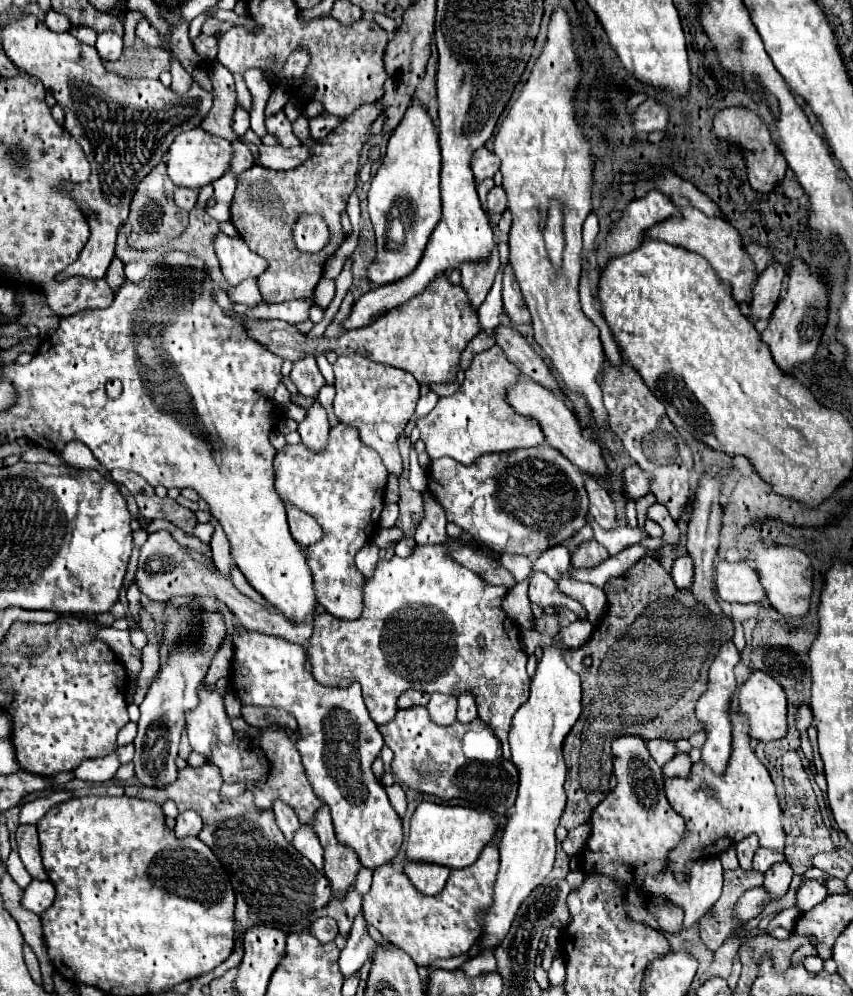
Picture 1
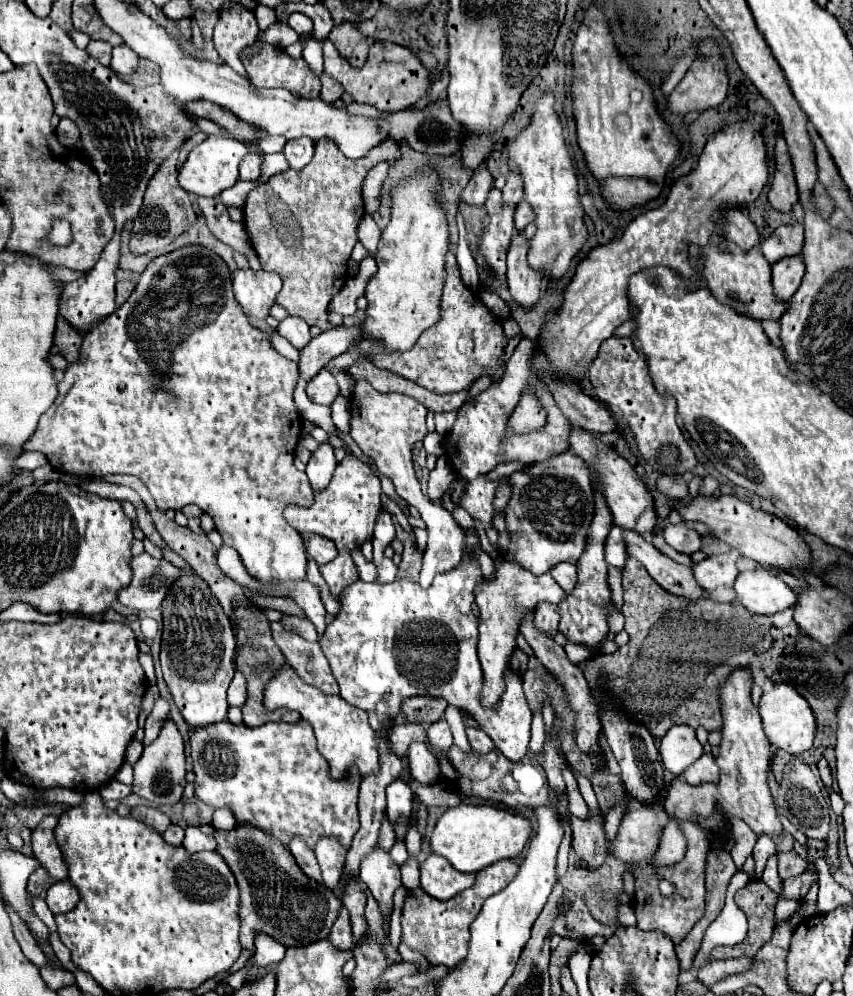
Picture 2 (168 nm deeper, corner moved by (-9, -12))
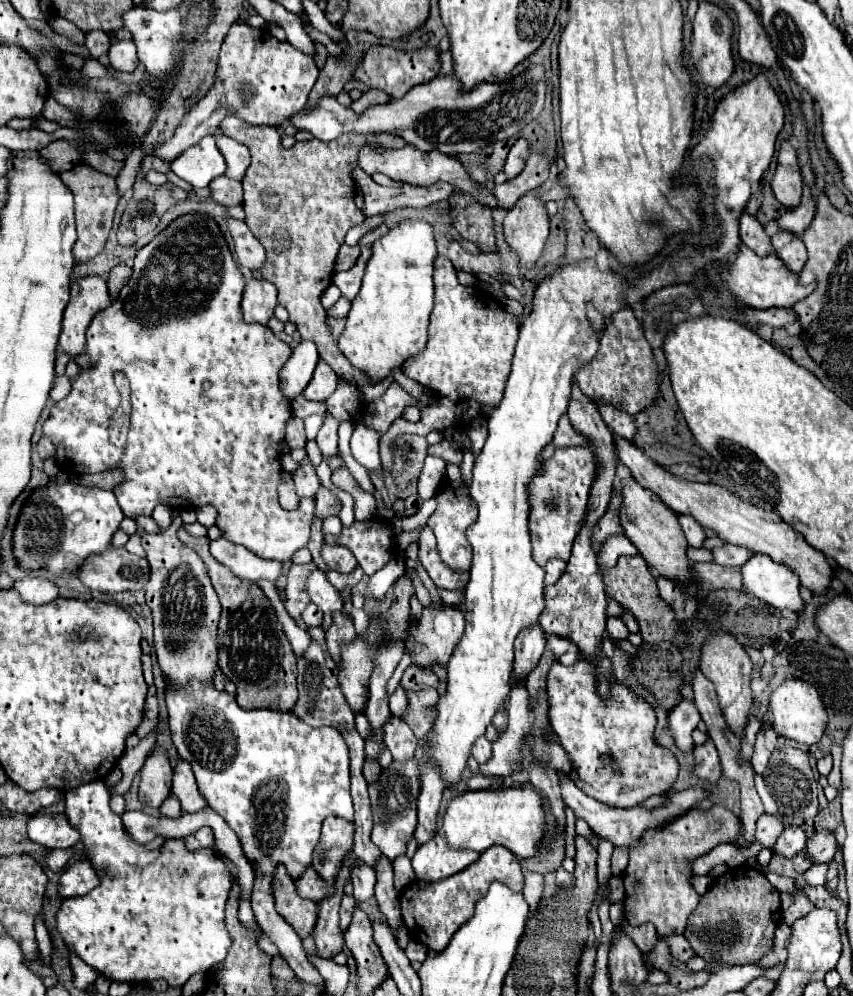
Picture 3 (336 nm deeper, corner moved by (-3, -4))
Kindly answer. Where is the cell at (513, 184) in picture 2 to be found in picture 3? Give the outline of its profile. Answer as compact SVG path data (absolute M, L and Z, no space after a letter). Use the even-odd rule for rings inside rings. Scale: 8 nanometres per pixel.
M520 138L510 148L508 158L506 158L506 164L504 164L504 170L502 172L506 174L506 180L512 180L514 176L518 176L524 170L526 160L528 160L528 144L526 144L524 138Z

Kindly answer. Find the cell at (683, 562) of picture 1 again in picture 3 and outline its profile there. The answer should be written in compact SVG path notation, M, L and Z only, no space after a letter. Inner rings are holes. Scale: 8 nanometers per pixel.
M724 544L720 548L714 548L712 550L712 556L714 556L714 562L716 564L722 564L722 566L738 566L740 568L750 558L750 552L746 548Z

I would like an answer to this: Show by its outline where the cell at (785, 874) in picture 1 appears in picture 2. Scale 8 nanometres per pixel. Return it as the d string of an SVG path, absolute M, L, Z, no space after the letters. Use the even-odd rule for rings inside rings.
M794 850L778 854L778 870L782 880L786 880L786 876L802 874L806 868L808 868L808 862L802 856L798 856Z

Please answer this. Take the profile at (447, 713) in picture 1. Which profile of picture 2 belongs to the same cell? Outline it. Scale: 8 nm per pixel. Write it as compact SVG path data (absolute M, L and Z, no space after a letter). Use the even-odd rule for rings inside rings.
M438 720L428 728L428 742L432 746L432 754L436 758L442 758L450 746L452 746L452 732L446 724L446 720Z

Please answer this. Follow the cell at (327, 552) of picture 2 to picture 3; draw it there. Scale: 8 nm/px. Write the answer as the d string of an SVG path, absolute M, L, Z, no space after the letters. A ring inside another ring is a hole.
M324 542L322 544L322 550L320 550L324 562L328 564L330 570L336 570L336 572L342 572L342 574L348 574L356 568L356 558L352 556L352 552L348 548L344 548L342 544L328 544Z

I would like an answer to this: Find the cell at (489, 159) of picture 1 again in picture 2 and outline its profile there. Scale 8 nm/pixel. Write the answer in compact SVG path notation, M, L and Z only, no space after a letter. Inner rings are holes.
M480 166L476 170L476 174L472 176L472 180L468 182L468 186L460 192L460 200L472 206L482 206L486 202L486 196L492 188L492 174L488 172L486 166Z

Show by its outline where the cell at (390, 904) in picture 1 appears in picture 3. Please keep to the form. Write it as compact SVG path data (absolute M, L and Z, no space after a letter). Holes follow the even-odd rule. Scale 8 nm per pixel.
M492 846L486 852L480 854L476 864L470 864L464 868L464 872L458 872L456 876L448 880L440 880L436 884L424 884L420 880L414 880L400 892L400 906L402 906L402 918L408 928L410 938L420 940L426 948L434 952L442 952L454 932L470 920L474 914L476 902L488 892L488 886L492 880L506 882L512 890L520 890L524 884L524 876L518 864L518 858L504 846Z

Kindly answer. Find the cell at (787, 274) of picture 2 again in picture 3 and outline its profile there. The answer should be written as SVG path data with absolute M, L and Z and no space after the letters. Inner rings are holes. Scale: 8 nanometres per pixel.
M776 232L772 236L772 246L776 256L786 264L786 268L794 274L798 274L804 268L806 262L806 248L800 236L794 236L790 232Z

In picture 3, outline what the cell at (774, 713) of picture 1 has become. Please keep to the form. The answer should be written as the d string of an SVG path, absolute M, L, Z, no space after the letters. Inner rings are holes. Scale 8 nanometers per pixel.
M786 680L780 686L776 686L770 692L770 702L768 702L768 710L772 714L772 728L776 730L778 736L786 736L790 740L796 740L800 744L816 744L826 728L826 710L824 704L816 692L816 688L804 680Z

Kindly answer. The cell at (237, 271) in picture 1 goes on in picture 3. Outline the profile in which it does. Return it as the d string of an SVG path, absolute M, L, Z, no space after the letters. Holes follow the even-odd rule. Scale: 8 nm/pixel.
M258 276L246 278L246 288L242 296L244 320L266 324L268 318L274 314L276 294L278 290L266 278L258 278Z

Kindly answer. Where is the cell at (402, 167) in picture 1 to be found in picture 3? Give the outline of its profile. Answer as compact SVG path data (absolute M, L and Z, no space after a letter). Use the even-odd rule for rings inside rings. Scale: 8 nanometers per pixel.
M404 220L388 230L382 238L372 244L372 258L366 264L366 274L362 278L362 288L352 300L348 312L346 330L338 338L338 346L344 356L362 372L372 376L372 380L386 378L392 368L402 366L404 360L416 356L426 344L428 318L434 308L434 260L436 260L436 238L434 228L426 220Z

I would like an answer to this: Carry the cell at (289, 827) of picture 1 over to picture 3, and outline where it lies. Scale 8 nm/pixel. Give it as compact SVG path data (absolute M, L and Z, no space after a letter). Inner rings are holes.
M306 866L306 870L300 874L300 878L296 880L296 888L302 898L310 898L314 902L320 902L334 892L330 884L324 884L324 880L320 880L320 874L312 866Z

